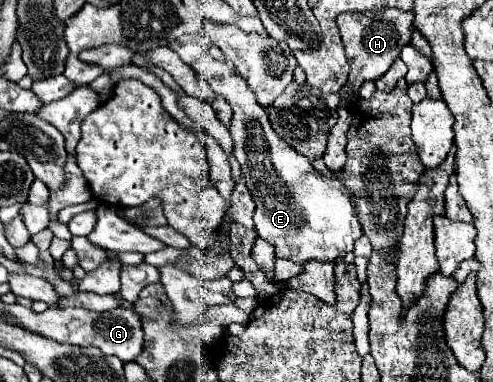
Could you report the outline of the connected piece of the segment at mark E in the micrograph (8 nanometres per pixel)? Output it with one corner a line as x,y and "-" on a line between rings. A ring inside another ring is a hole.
204,55
192,63
192,69
198,73
198,77
202,77
212,87
216,95
222,95
232,105
234,119
230,125
230,135
234,139
234,157
238,159
242,167
244,183
250,189
252,199
256,203
256,211
254,211
256,231
262,239
274,245
276,257
292,259
294,263
304,263
310,259
334,261
336,257
344,257
348,251
352,251
354,243
362,235
362,227
356,217
356,205
354,205
352,193
342,183
336,183
320,175
318,171
314,171
314,167
310,165
306,157
296,153
290,145
286,145
286,141
282,141
276,135
276,131
270,127
268,113
256,103
256,97
248,89
248,83
232,67
216,61
210,55

